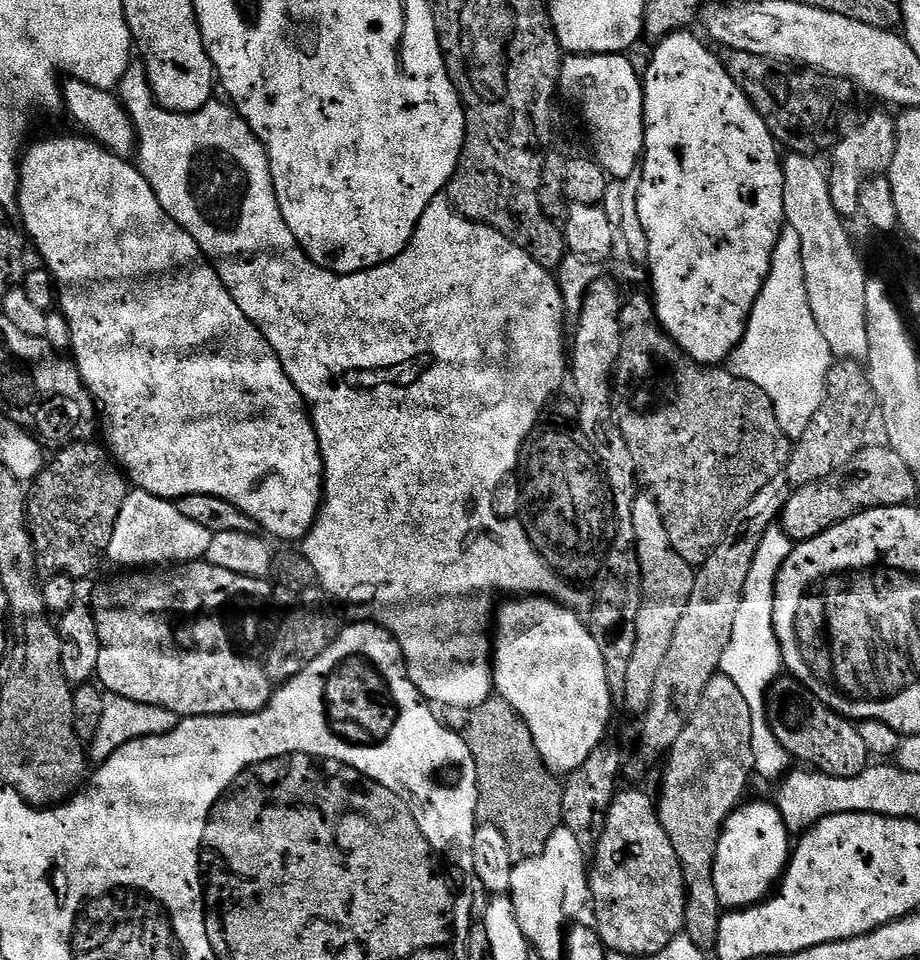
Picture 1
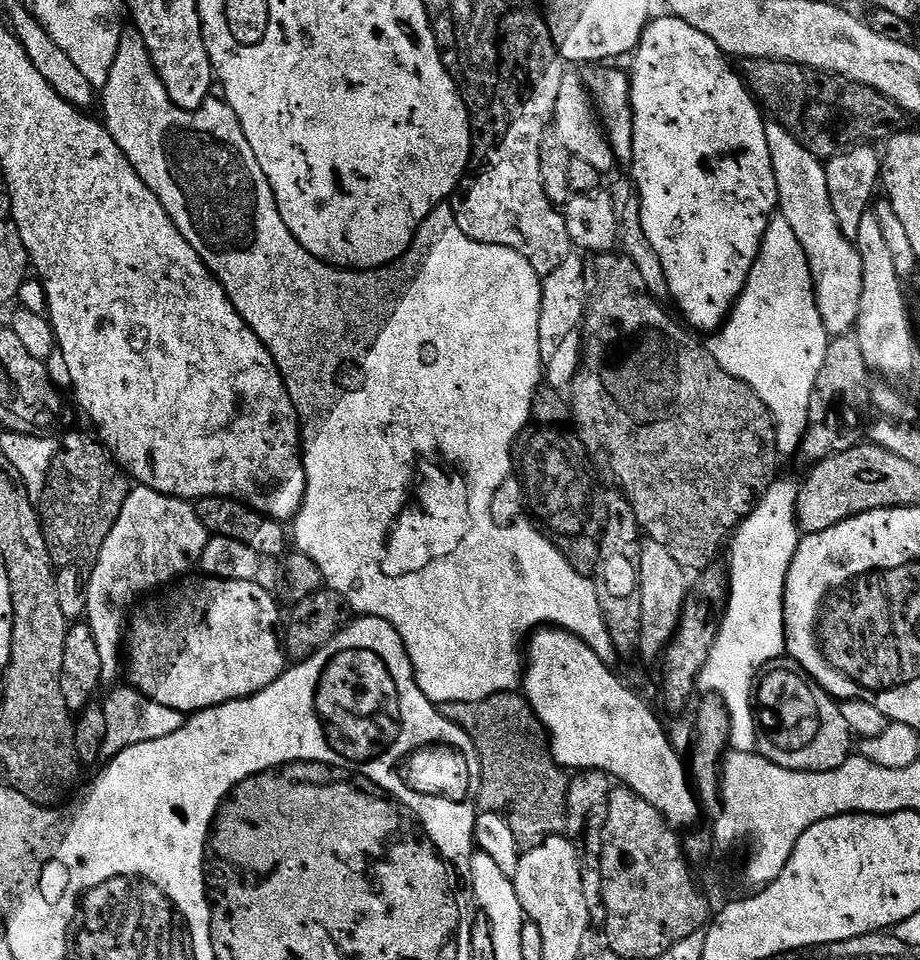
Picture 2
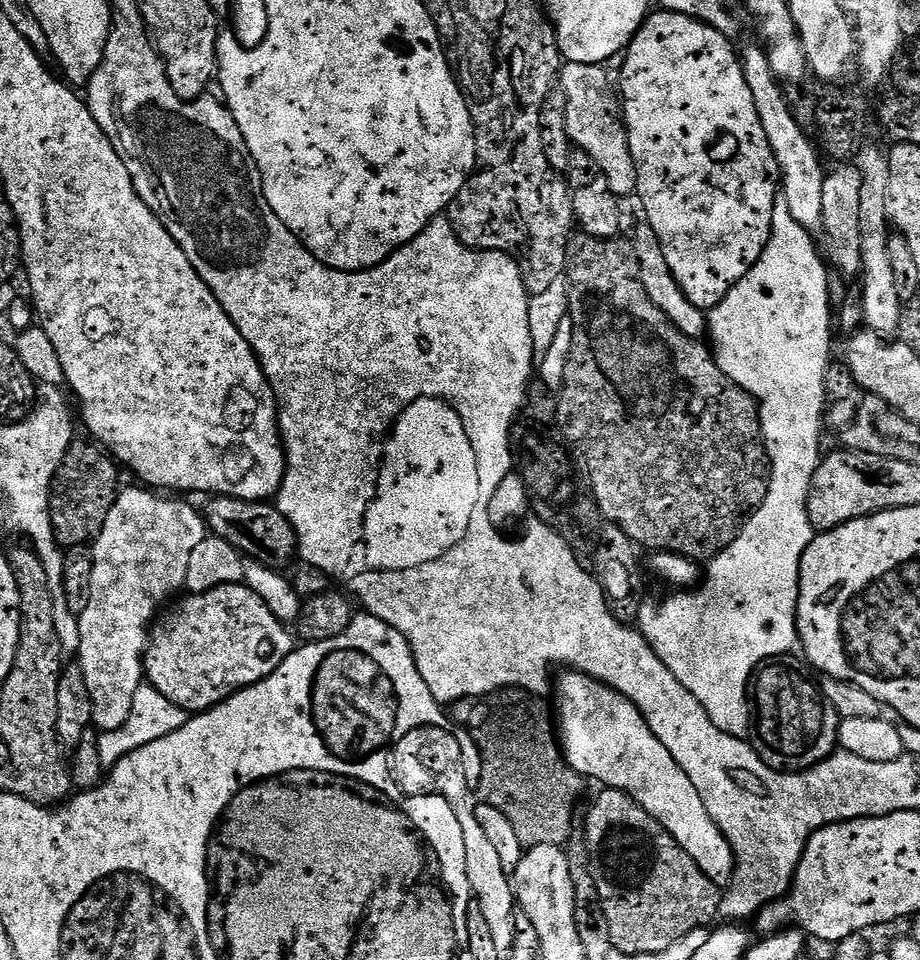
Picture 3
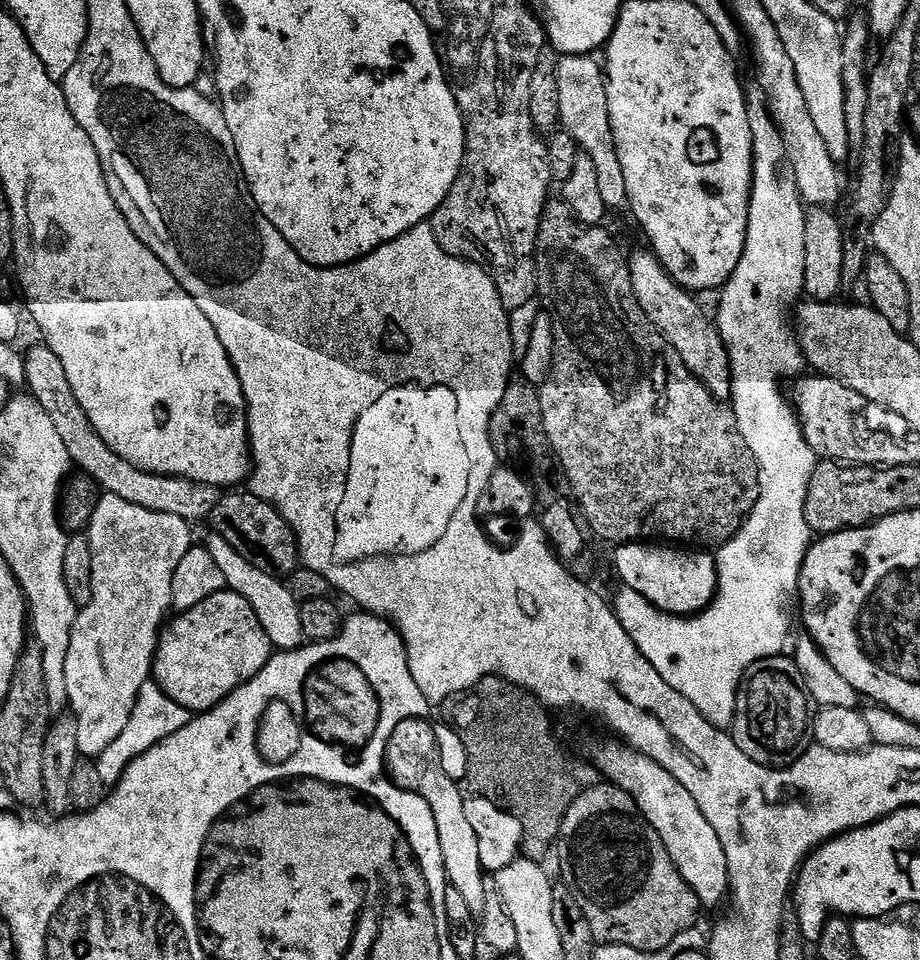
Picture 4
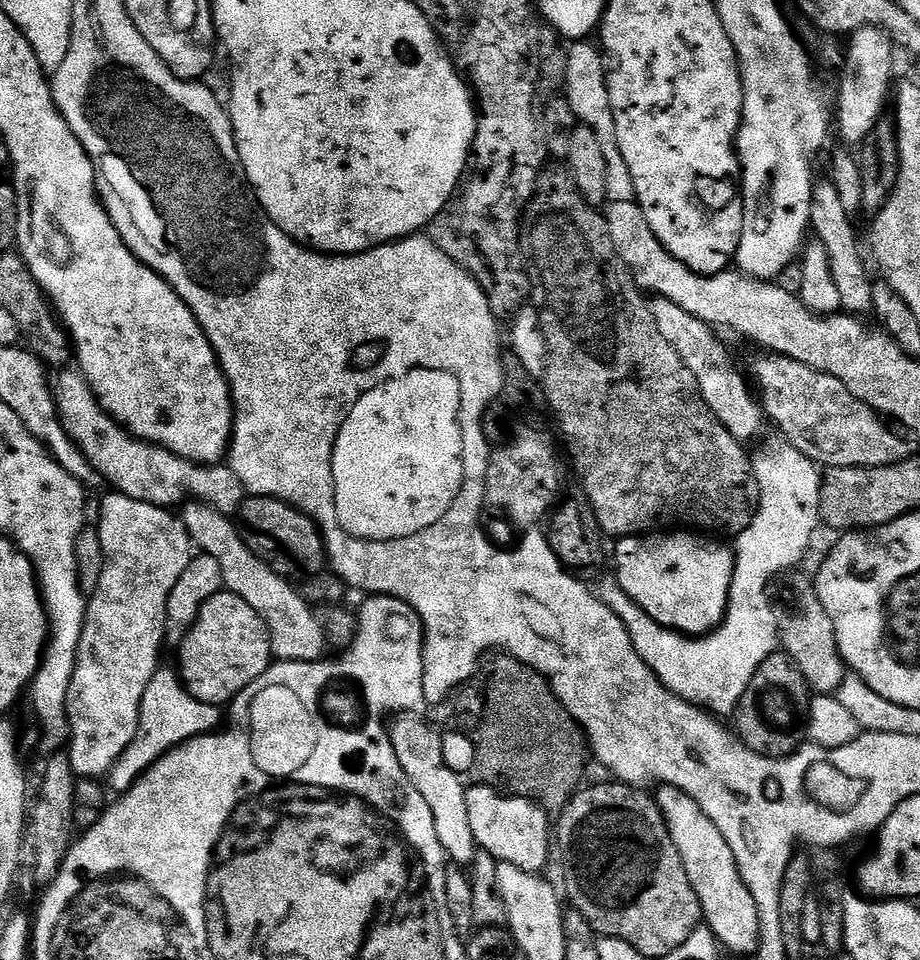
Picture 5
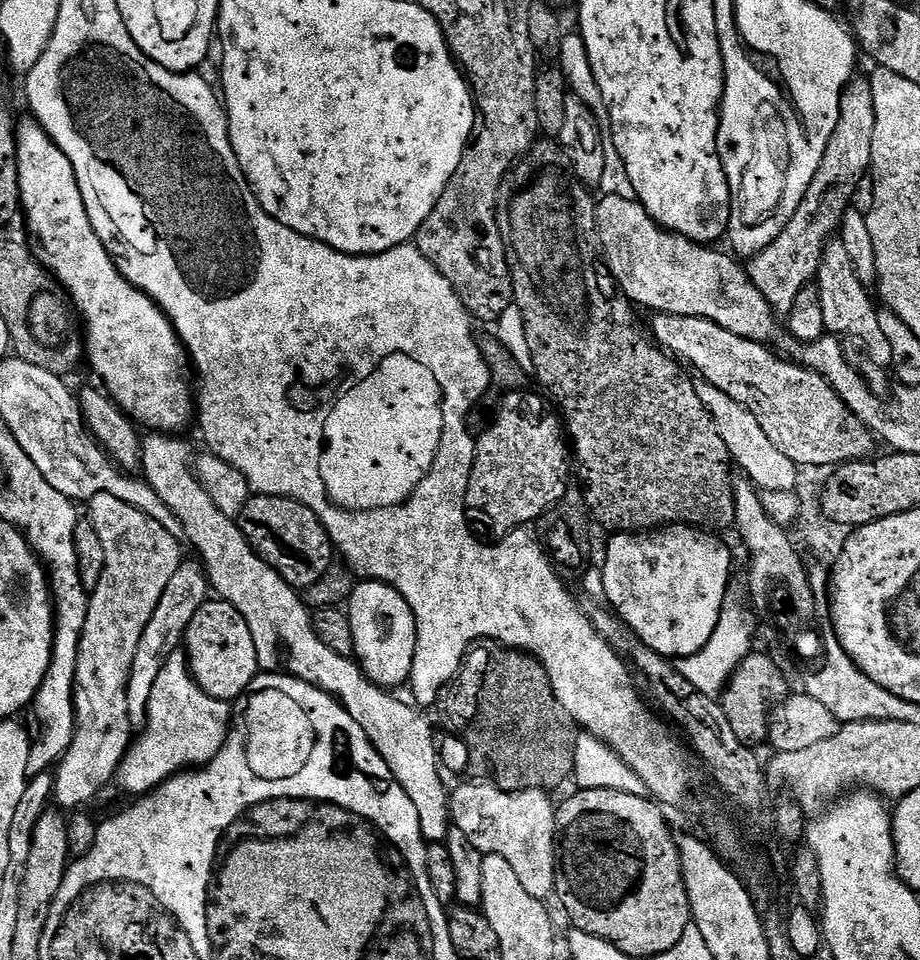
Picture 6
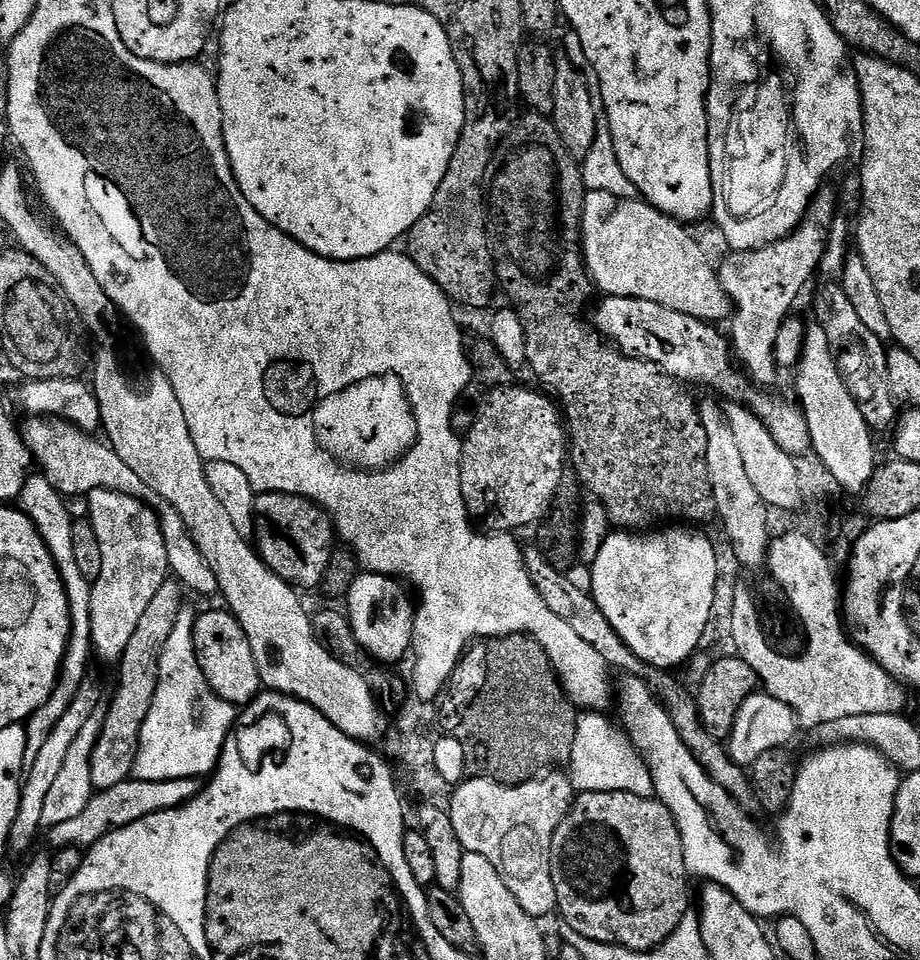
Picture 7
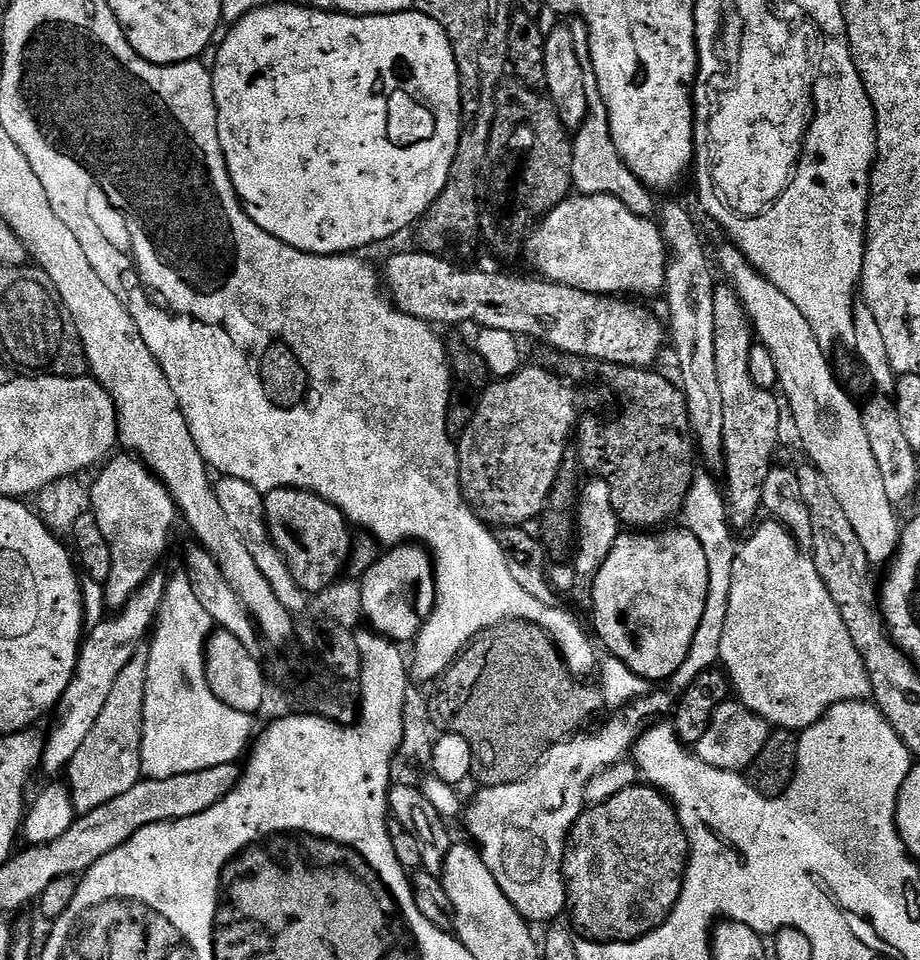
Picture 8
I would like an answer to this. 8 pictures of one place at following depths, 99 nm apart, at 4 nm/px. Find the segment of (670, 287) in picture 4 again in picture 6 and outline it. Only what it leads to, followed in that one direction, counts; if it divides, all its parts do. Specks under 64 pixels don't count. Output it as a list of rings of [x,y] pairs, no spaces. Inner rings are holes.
[[[700,382],[696,384],[696,393],[702,399],[707,412],[711,415],[715,429],[726,443],[728,455],[731,461],[736,463],[748,474],[747,478],[757,489],[767,492],[784,491],[791,492],[797,489],[799,480],[799,467],[786,454],[780,450],[766,437],[757,418],[752,412],[742,407],[740,403],[734,402],[728,394],[722,393],[717,387]]]

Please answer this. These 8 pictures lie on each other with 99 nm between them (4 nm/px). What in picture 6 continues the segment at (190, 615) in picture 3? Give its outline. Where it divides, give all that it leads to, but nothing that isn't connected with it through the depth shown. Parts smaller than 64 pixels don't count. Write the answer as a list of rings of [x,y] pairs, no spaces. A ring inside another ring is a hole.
[[[219,598],[209,599],[194,614],[186,637],[186,655],[191,674],[202,691],[224,701],[243,697],[261,671],[250,626],[234,606]]]

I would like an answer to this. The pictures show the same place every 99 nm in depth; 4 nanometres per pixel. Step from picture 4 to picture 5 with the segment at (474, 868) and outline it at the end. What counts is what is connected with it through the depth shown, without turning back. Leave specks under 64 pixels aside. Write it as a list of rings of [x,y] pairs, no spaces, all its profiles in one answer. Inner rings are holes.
[[[416,716],[399,717],[397,724],[389,729],[389,740],[400,769],[430,807],[435,820],[435,833],[445,855],[457,865],[469,865],[476,851],[476,843],[470,830],[469,815],[466,814],[465,785],[462,786],[461,777],[443,762],[441,737],[434,736],[431,728],[418,719]]]

